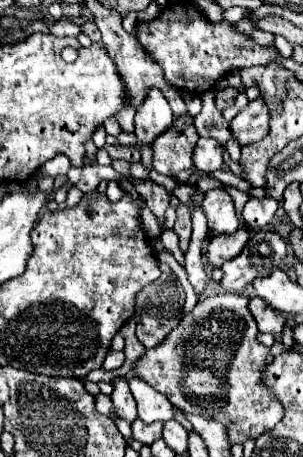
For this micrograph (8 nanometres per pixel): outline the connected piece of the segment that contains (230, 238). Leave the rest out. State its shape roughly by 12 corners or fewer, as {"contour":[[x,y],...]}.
{"contour":[[218,234],[208,242],[208,262],[222,266],[244,250],[250,234]]}

